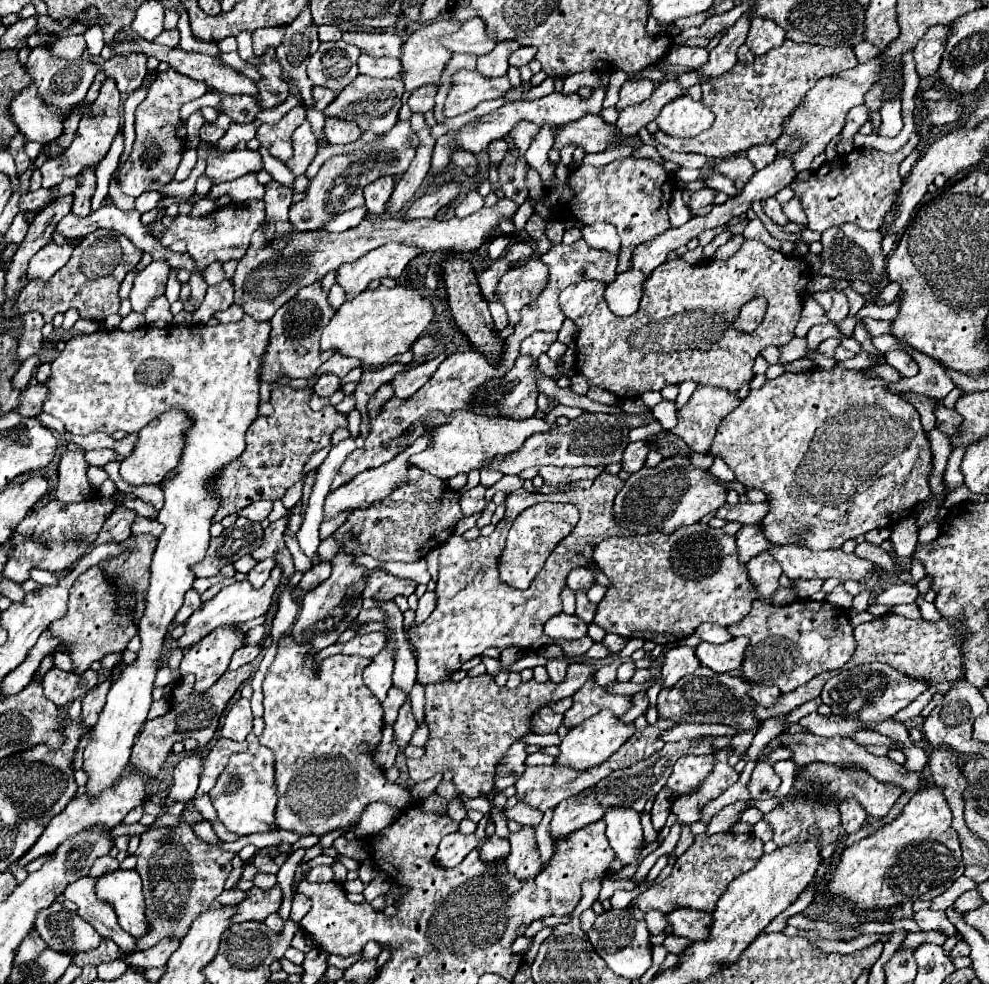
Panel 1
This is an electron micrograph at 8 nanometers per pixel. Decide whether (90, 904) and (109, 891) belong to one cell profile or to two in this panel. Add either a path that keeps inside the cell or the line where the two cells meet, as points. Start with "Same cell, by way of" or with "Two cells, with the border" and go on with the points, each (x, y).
Two cells, with the border (98, 878), (96, 895), (104, 901), (109, 901), (114, 906), (118, 923), (122, 926), (122, 929), (137, 938)

